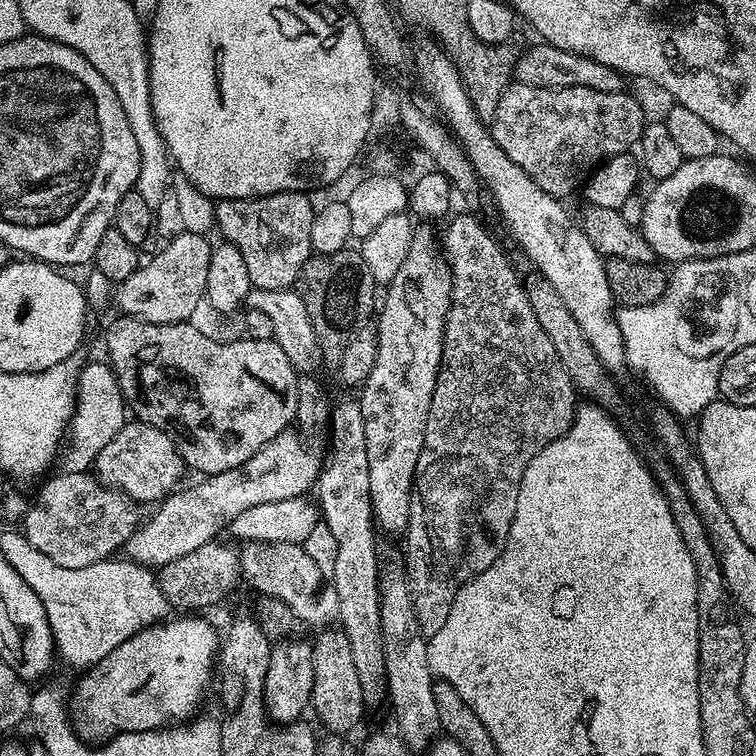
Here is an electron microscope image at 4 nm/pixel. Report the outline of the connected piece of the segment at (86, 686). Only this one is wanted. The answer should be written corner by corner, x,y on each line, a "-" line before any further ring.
180,614
177,616
180,616
177,620
172,620
173,618
165,619
159,624
152,624
138,634
126,638
126,642
122,642
122,646
117,646
115,650
110,650
110,654
106,654
106,658
102,658
102,662
98,662
94,667
87,669
87,671
81,675
84,677
77,682
76,689
70,692
70,719
72,729
79,734
82,740
103,742
121,732
153,732
159,728
179,726
193,719
193,717
201,711
200,703
204,700
204,691
207,690
208,683
214,680
214,665
218,660
218,636
216,640
215,630
200,617
203,615

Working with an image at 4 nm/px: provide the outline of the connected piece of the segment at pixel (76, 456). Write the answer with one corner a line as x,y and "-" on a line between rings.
85,363
76,382
72,421
68,424
66,443
58,456
58,464
63,471
88,472
95,465
98,454
102,454
106,442
110,442
110,438
114,438
126,423
126,405
118,378
112,372
111,363
103,363

